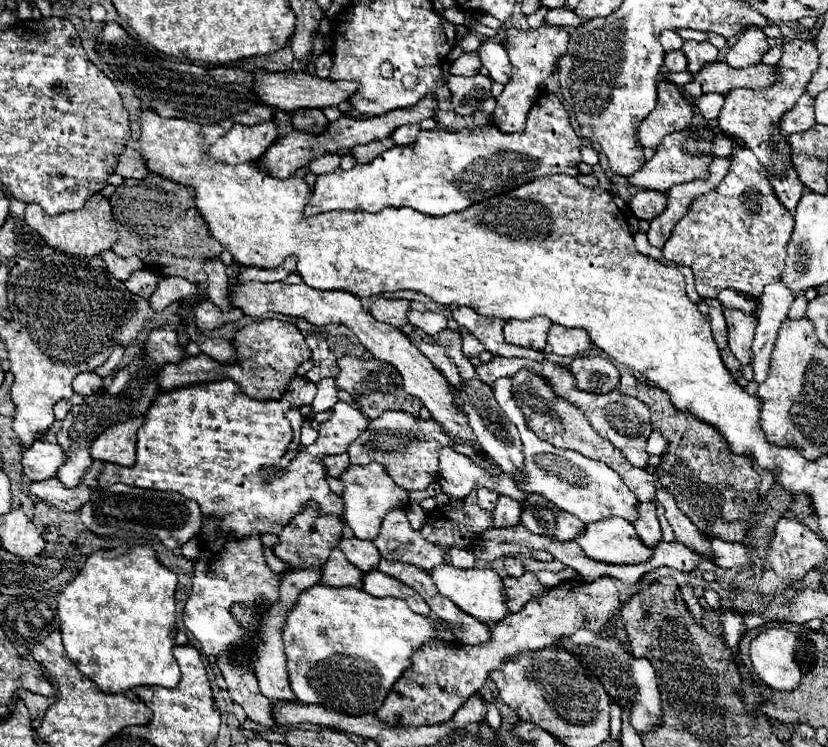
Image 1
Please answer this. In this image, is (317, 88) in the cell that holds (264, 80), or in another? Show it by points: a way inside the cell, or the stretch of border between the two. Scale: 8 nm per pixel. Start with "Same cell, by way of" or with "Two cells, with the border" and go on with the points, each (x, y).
Same cell, by way of (269, 81), (292, 87)

